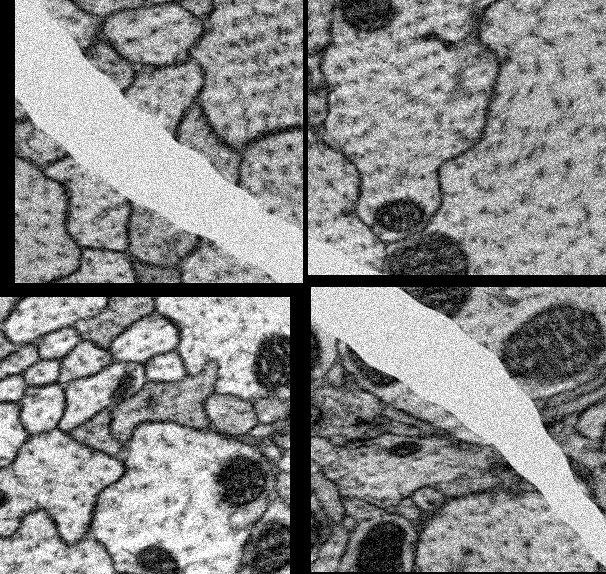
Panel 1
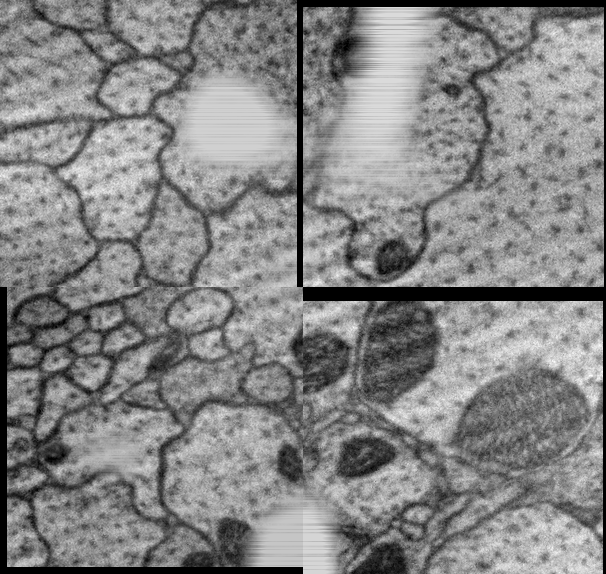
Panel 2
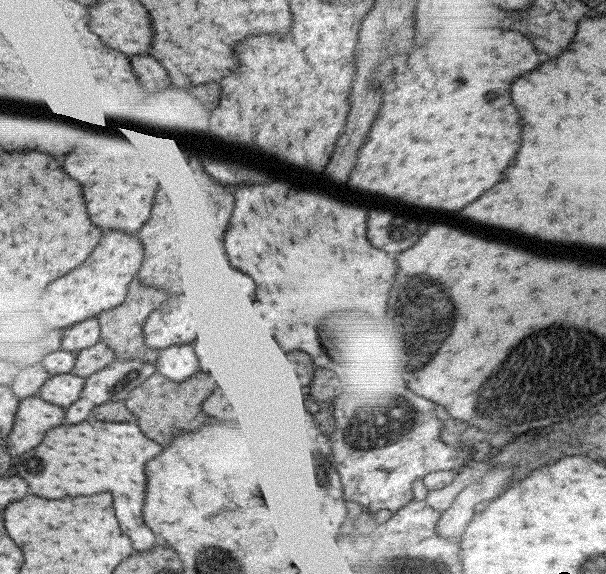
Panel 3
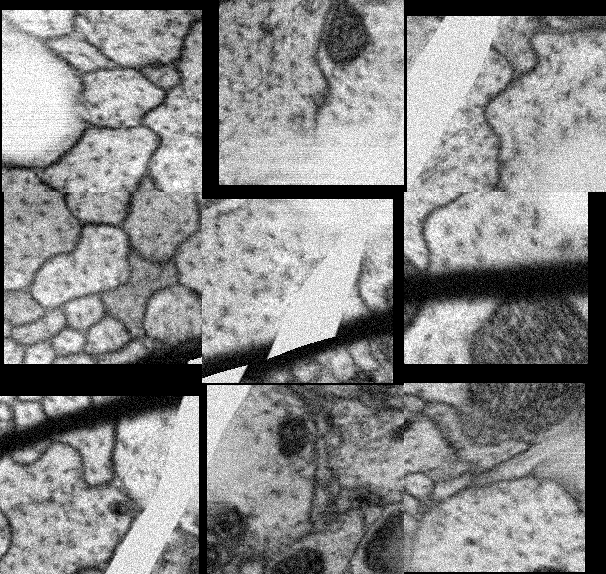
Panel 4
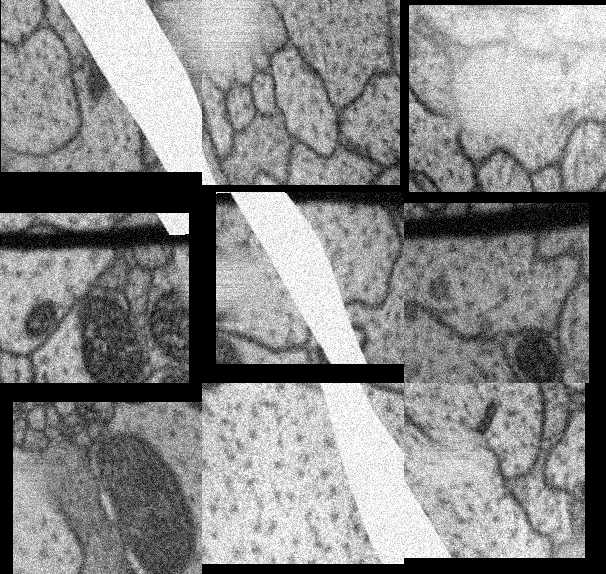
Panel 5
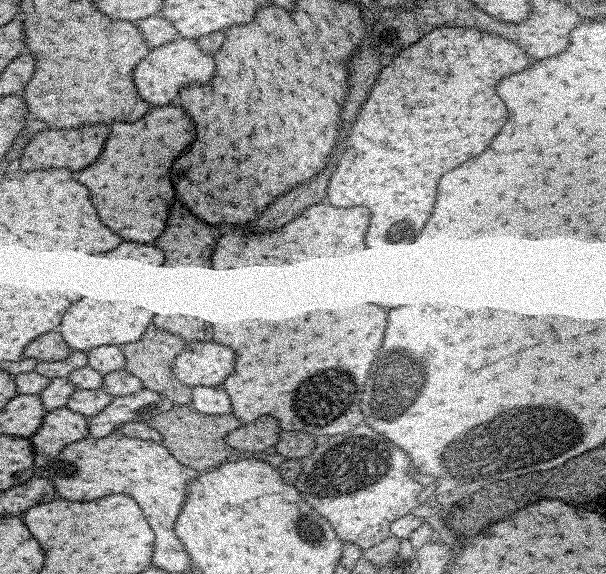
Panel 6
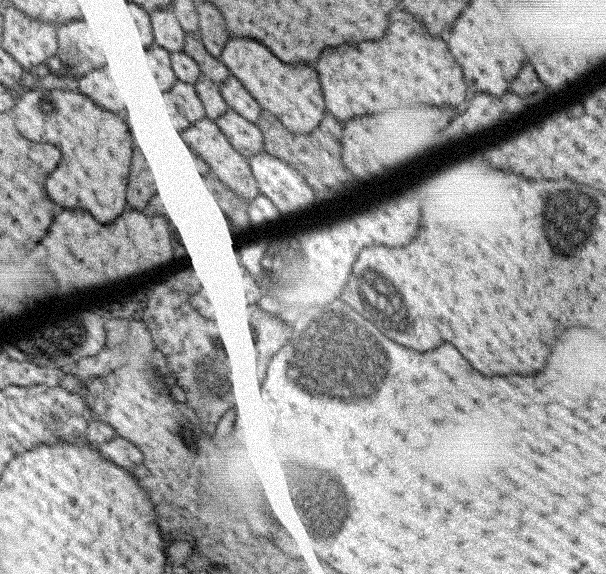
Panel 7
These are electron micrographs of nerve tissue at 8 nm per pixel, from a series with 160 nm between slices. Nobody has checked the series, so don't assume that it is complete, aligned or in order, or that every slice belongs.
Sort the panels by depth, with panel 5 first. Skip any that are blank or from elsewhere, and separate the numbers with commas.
5, 6, 3, 2, 4, 1, 7

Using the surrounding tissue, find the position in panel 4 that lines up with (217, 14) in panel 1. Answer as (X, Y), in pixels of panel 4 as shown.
(169, 75)

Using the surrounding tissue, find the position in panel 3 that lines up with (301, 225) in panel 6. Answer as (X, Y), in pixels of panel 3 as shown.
(310, 207)

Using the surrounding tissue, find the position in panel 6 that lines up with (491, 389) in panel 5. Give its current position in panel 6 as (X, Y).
(445, 82)

